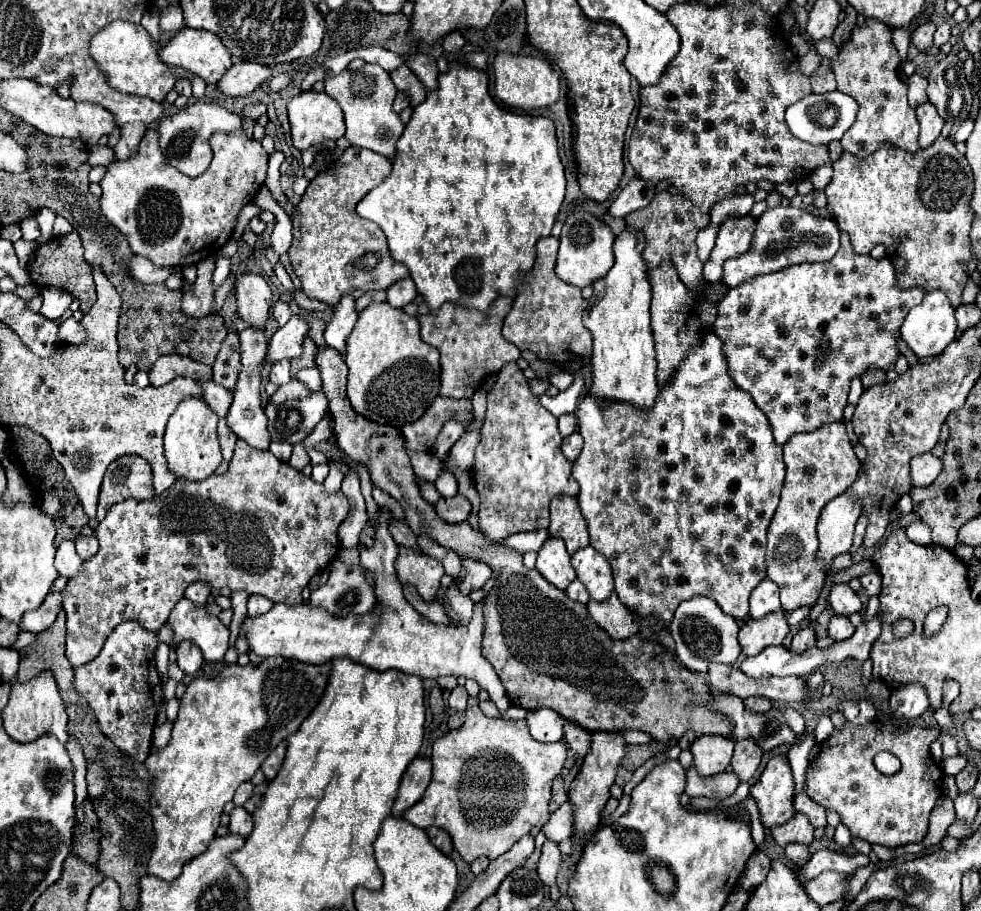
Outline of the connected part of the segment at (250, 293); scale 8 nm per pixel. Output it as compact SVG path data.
M242 274L236 278L236 316L248 326L264 328L272 306L272 290L262 276Z

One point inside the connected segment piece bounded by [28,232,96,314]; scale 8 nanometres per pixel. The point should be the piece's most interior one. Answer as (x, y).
(60, 263)

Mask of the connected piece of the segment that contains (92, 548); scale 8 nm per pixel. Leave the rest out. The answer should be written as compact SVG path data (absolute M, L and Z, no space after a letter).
M78 536L76 540L76 552L82 560L88 560L90 556L94 556L98 552L98 540L92 536L92 538L84 538L84 536Z

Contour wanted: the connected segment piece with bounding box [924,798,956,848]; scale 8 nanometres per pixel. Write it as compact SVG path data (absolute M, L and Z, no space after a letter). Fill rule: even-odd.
M950 798L938 800L938 804L930 816L930 828L928 828L928 834L924 838L924 846L932 848L932 846L940 844L940 840L946 836L948 826L954 822L954 818L956 818L956 812L954 812L952 800Z

